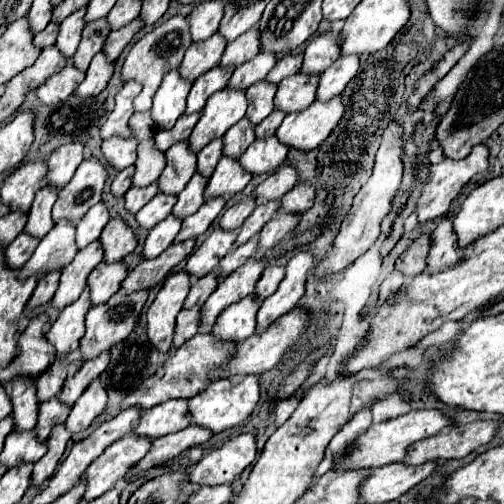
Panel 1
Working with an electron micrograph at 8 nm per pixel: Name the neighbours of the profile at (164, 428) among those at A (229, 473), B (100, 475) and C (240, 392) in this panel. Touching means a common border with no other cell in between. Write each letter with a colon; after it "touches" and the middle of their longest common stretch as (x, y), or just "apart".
A: apart
B: touches (141, 436)
C: touches (188, 411)

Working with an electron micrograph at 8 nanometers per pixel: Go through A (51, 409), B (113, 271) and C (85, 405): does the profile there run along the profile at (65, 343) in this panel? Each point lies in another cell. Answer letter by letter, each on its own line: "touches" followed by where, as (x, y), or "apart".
A: apart
B: touches (89, 297)
C: apart

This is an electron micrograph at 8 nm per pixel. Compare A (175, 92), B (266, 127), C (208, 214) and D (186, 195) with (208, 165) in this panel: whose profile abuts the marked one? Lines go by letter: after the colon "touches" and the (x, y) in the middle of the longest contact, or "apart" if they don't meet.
A: apart
B: apart
C: apart
D: touches (201, 175)

